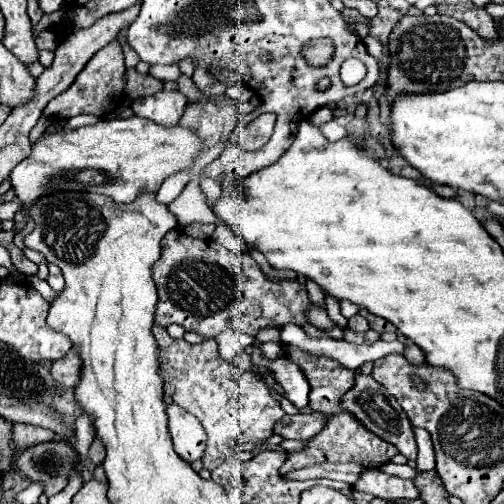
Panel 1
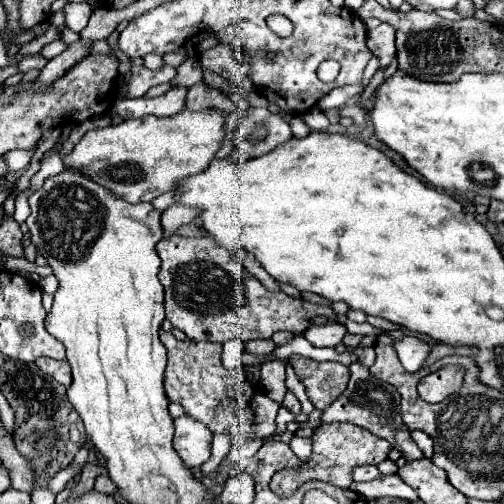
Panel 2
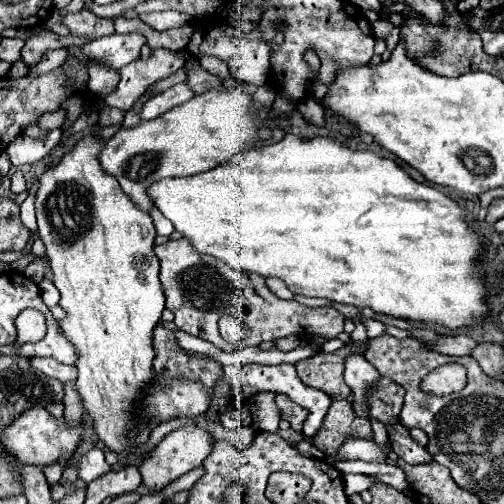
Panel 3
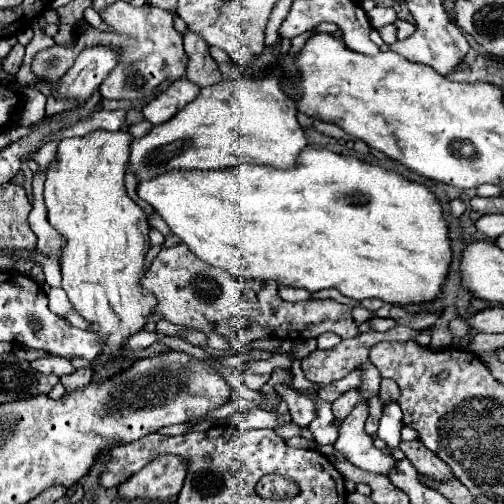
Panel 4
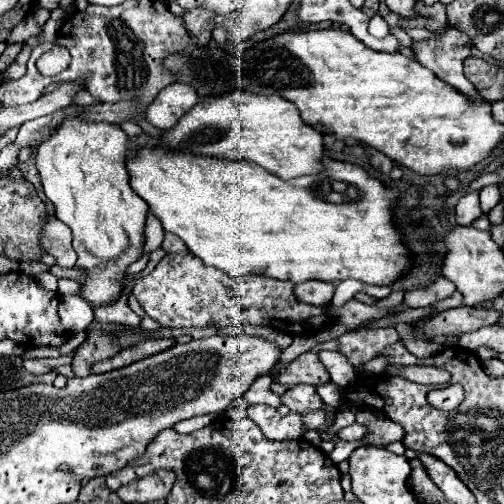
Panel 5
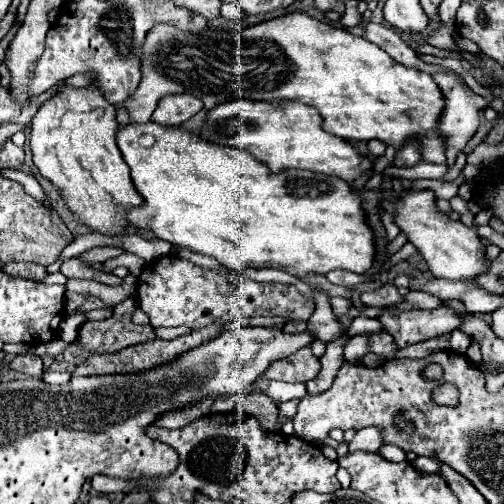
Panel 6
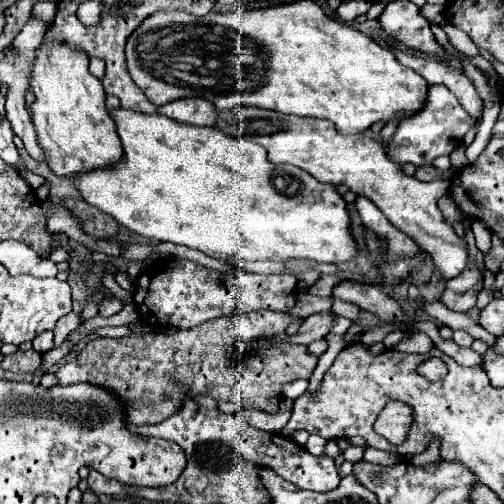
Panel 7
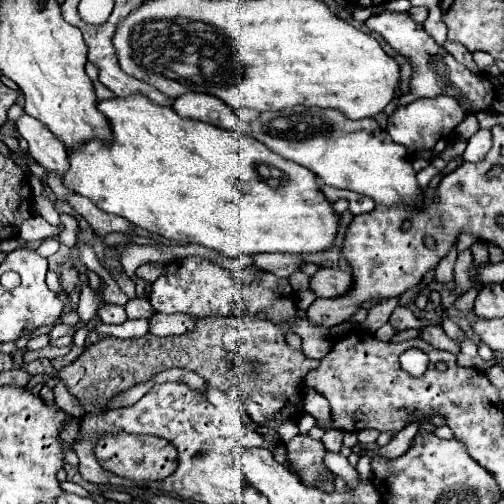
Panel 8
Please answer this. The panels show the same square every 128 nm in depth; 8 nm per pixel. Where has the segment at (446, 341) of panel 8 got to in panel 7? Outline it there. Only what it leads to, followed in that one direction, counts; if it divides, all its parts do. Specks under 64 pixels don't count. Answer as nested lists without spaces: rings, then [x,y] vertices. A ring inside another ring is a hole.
[[[414,332],[414,334],[408,334],[400,344],[398,344],[398,350],[400,352],[430,352],[434,348],[432,340],[422,334],[422,332]]]

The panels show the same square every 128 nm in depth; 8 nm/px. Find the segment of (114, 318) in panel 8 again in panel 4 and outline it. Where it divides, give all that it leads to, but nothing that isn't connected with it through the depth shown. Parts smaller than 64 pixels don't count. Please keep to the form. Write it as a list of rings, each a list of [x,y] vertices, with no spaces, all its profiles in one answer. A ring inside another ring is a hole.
[[[36,252],[36,258],[34,262],[42,264],[44,266],[44,274],[46,274],[46,282],[50,286],[60,286],[62,284],[62,268],[60,268],[60,262],[56,258],[48,258],[48,256],[42,256]]]

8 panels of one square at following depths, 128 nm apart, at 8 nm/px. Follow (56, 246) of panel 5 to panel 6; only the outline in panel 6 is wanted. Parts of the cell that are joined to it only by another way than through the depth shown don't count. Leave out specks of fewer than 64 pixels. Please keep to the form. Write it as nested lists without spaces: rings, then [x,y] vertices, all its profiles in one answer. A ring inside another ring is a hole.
[[[92,248],[92,250],[88,250],[88,252],[84,252],[82,256],[78,256],[80,260],[86,260],[86,262],[106,262],[108,258],[116,258],[116,256],[120,256],[120,254],[124,254],[124,250],[122,248]]]

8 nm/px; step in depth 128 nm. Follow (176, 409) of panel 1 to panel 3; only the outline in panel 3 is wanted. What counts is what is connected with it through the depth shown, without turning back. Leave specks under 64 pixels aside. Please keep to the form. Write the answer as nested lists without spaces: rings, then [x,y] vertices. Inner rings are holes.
[[[188,426],[188,428],[180,428],[170,432],[152,452],[150,456],[140,464],[140,474],[142,474],[142,486],[148,488],[150,492],[162,492],[168,484],[172,484],[176,478],[180,478],[182,474],[198,468],[204,458],[208,456],[208,452],[212,450],[212,442],[214,438],[198,428],[198,426]]]

